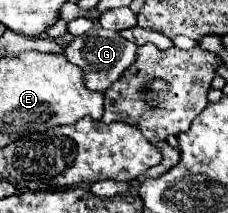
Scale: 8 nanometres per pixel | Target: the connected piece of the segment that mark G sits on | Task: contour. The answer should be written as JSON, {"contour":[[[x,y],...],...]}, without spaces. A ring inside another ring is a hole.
{"contour":[[[95,25],[91,31],[87,31],[85,35],[75,37],[67,49],[65,49],[67,59],[81,67],[85,71],[85,85],[93,91],[105,91],[111,83],[115,83],[121,73],[131,67],[131,63],[135,63],[137,59],[137,45],[129,43],[127,39],[123,39],[117,31],[107,31],[99,25]]]}

